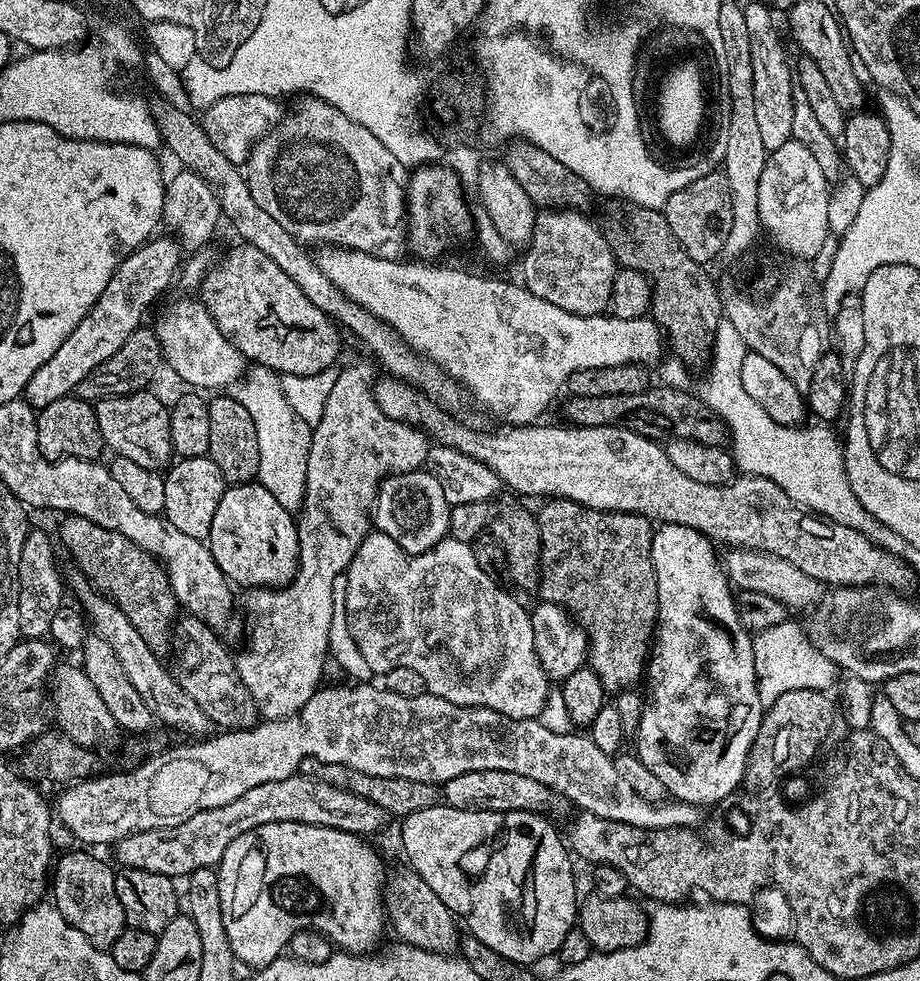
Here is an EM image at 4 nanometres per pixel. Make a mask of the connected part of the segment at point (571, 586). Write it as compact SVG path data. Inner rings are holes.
M556 498L556 604L566 609L571 614L572 619L588 635L587 663L598 674L605 693L608 694L635 689L640 676L642 680L646 672L646 665L658 623L656 618L658 614L658 582L654 574L654 562L650 558L653 531L653 521L640 516L636 512L597 512L594 508L583 508L581 504L576 504L573 500Z

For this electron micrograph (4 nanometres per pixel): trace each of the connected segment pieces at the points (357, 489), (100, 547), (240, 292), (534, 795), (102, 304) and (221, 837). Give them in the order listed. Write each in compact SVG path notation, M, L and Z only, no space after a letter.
M352 364L336 372L334 390L326 398L326 410L312 428L312 445L306 462L306 486L304 504L296 520L296 533L300 539L300 561L296 576L288 584L278 588L254 588L247 593L248 604L256 611L256 640L268 644L277 640L284 648L272 648L268 656L276 660L276 672L266 669L243 669L242 679L248 693L256 701L256 707L268 718L283 718L300 711L321 687L324 663L329 663L330 626L338 614L338 581L347 573L350 562L362 546L370 531L370 517L376 506L380 486L397 472L415 472L425 467L430 440L425 433L411 424L403 424L385 414L378 406L374 381L378 373L368 364Z
M65 515L60 524L60 540L72 560L84 571L83 579L113 604L117 604L134 622L134 630L152 647L153 652L164 654L168 648L168 635L173 635L178 603L172 593L164 565L146 550L134 546L130 538L114 530L106 530L81 516Z
M240 242L237 245L237 248L230 249L221 260L219 257L212 267L204 273L204 281L200 283L198 289L198 299L204 304L210 318L217 323L218 330L244 355L248 362L261 368L268 368L280 376L309 376L329 371L333 367L332 363L340 356L340 335L342 332L336 321L324 314L322 310L318 310L314 303L310 302L310 298L306 298L306 294L302 294L302 290L298 290L298 282L294 282L294 278L290 278L290 274L286 274L286 270L282 270L282 266L278 266L278 262L274 262L274 258L266 258L266 254L262 254L262 250L258 250L253 244Z
M470 770L470 774L458 774L458 778L450 778L442 786L442 800L458 810L535 812L551 814L553 817L562 815L570 808L569 801L553 788L547 788L542 782L534 782L534 778L526 778L524 774L514 774L510 770Z
M163 235L149 239L121 260L110 282L106 282L106 290L102 290L98 302L90 306L86 318L82 318L82 322L70 330L70 338L66 338L66 342L62 342L62 346L58 346L58 350L38 366L38 370L34 370L34 378L30 378L22 393L31 408L39 410L50 406L50 402L58 402L58 398L73 395L76 387L145 323L148 307L174 284L182 264L179 240Z
M297 774L278 782L254 786L254 790L246 790L242 798L226 802L226 806L214 806L214 810L202 810L178 826L132 832L116 841L115 863L125 868L150 870L163 876L187 878L194 870L219 865L226 854L226 846L230 846L234 838L258 826L266 826L266 822L302 822L346 830L355 836L368 838L371 832L378 831L390 820L389 813L365 796L348 792L337 784L329 784L327 779L311 780L304 775Z

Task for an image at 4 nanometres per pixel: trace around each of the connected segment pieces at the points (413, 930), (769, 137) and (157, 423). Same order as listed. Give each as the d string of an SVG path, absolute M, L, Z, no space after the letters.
M401 867L401 872L396 872L387 877L386 880L386 908L390 913L390 924L396 927L396 932L401 941L413 944L427 952L442 952L452 954L458 948L457 917L453 916L451 910L422 882L422 878L413 872L411 868Z
M764 2L745 3L743 9L746 18L746 34L750 34L750 58L754 62L754 114L758 117L758 127L762 130L762 143L770 153L792 139L794 68L790 60L788 64L784 44L776 33L776 24L772 21L773 9Z
M152 390L131 392L125 396L111 396L94 404L98 418L98 430L104 439L105 449L121 460L133 460L138 466L164 470L173 463L170 438L170 408L163 404Z

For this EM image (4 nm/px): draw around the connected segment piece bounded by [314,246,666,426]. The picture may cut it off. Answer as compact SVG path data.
M324 246L315 253L314 259L318 270L342 290L344 296L348 296L358 306L364 307L380 319L388 327L392 327L406 343L420 356L424 356L432 363L436 363L446 375L463 385L469 393L476 395L476 400L484 408L489 408L496 416L501 416L503 423L508 426L523 426L534 424L541 419L540 416L548 408L548 403L555 398L578 370L590 370L591 368L609 368L610 366L622 366L623 364L638 364L641 366L652 366L652 363L666 352L666 336L659 324L648 316L638 318L618 318L611 314L599 316L579 316L562 310L562 306L554 306L546 302L546 298L538 298L538 294L530 294L530 290L523 283L511 284L508 280L495 280L492 276L475 276L472 272L463 272L460 268L439 268L436 262L415 262L416 264L404 264L400 260L383 260L377 256L371 256L365 252L359 252L353 248L338 248L335 246Z

